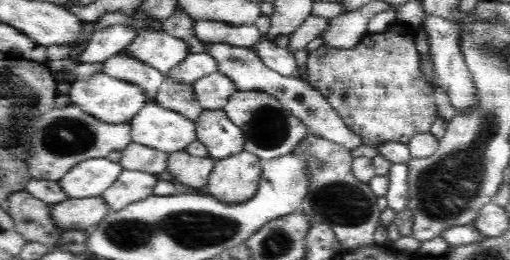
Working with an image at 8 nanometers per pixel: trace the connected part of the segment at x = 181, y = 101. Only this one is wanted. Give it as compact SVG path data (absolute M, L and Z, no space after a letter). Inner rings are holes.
M165 75L155 96L149 99L165 109L176 111L194 122L202 112L192 83L179 82Z

